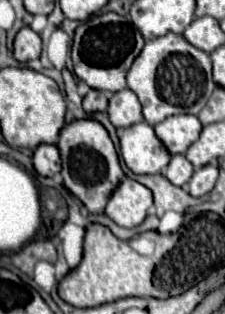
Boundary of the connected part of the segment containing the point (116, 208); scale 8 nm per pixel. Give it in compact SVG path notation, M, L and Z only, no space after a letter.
M124 179L112 193L106 215L120 227L140 225L152 207L152 191L134 179Z

